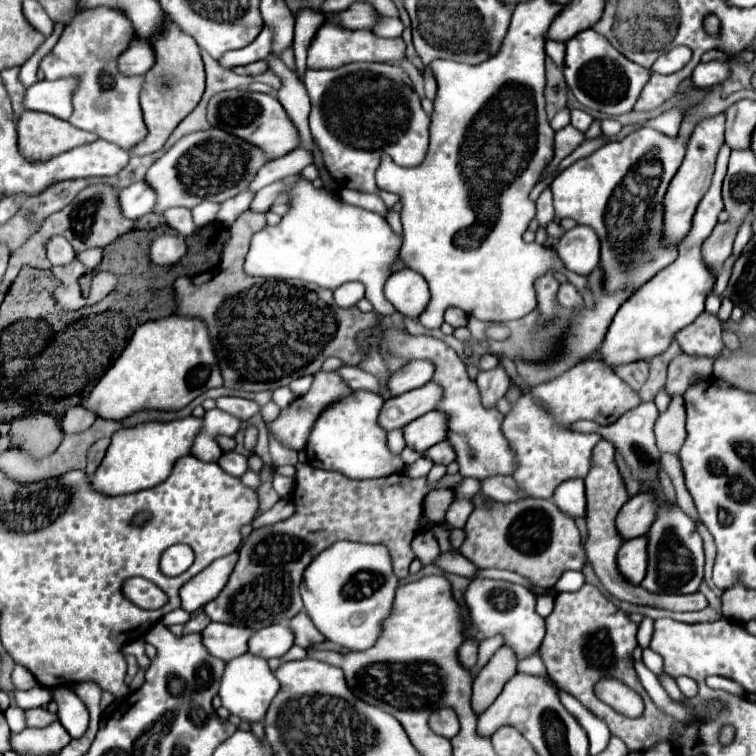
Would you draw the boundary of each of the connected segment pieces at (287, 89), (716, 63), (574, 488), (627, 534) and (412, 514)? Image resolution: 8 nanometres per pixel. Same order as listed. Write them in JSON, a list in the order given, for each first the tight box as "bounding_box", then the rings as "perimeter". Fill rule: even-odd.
[{"bounding_box":[266,58,313,151],"perimeter":[[[266,58],[270,64],[270,70],[274,74],[280,74],[282,78],[282,88],[278,90],[278,100],[284,106],[284,110],[288,112],[290,120],[294,122],[294,126],[298,128],[300,134],[300,144],[308,151],[312,151],[313,140],[308,130],[308,114],[310,114],[310,100],[306,94],[306,88],[298,88],[298,76],[296,72],[288,70],[284,66],[284,62],[280,58]]]},{"bounding_box":[692,60,732,88],"perimeter":[[[710,60],[710,62],[700,62],[694,72],[692,72],[692,82],[696,88],[706,88],[706,86],[716,86],[728,80],[732,74],[732,68],[728,62],[722,60]]]},{"bounding_box":[552,478,586,516],"perimeter":[[[572,478],[570,482],[562,482],[552,496],[554,504],[568,516],[584,516],[586,498],[584,498],[584,482],[580,478]]]},{"bounding_box":[616,492,656,540],"perimeter":[[[640,492],[632,496],[616,518],[616,530],[622,534],[622,540],[632,540],[638,536],[644,536],[650,528],[650,524],[656,518],[656,504],[652,492]]]},{"bounding_box":[204,462,462,630],"perimeter":[[[298,462],[296,488],[292,492],[296,512],[290,518],[276,522],[276,526],[262,526],[250,532],[238,552],[238,562],[230,580],[222,592],[204,606],[204,612],[212,622],[224,622],[248,630],[288,622],[302,610],[302,598],[298,592],[302,572],[322,550],[340,540],[386,546],[392,558],[394,574],[398,578],[406,578],[408,566],[414,560],[410,542],[418,530],[424,496],[434,488],[454,488],[460,480],[462,476],[454,474],[444,476],[434,486],[428,486],[426,478],[414,480],[404,472],[376,480],[352,480],[338,474],[338,470],[318,470],[308,462]]]}]

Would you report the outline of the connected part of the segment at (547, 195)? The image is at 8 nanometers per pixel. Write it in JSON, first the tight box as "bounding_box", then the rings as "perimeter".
{"bounding_box":[536,188,554,226],"perimeter":[[[544,188],[544,192],[536,200],[536,220],[540,226],[546,226],[554,220],[554,208],[552,208],[552,192],[550,188]]]}

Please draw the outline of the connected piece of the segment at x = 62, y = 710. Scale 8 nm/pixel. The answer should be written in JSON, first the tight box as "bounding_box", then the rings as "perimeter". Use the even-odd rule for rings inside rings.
{"bounding_box":[53,686,88,739],"perimeter":[[[67,686],[54,689],[53,698],[59,702],[59,722],[73,739],[80,738],[88,728],[86,704]]]}

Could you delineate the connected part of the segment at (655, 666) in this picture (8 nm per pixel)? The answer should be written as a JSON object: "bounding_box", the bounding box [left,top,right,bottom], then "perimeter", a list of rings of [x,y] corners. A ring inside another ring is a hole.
{"bounding_box":[642,648,662,674],"perimeter":[[[646,648],[646,650],[642,652],[642,662],[644,662],[654,674],[662,674],[662,656],[656,654],[656,652],[652,652],[650,648]]]}

